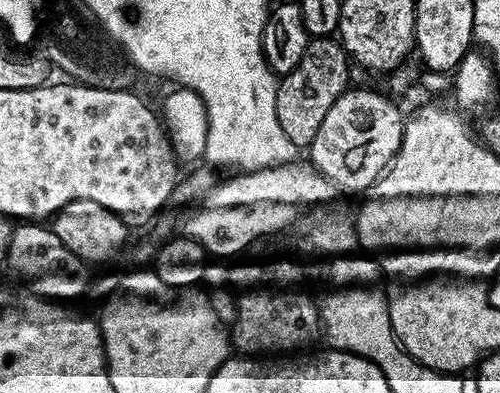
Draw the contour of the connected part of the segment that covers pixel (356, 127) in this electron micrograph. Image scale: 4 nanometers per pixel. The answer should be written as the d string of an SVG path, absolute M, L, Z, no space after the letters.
M349 88L329 108L317 136L309 147L309 161L336 186L338 191L348 190L362 195L382 178L401 148L405 114L399 111L394 97L375 90Z

